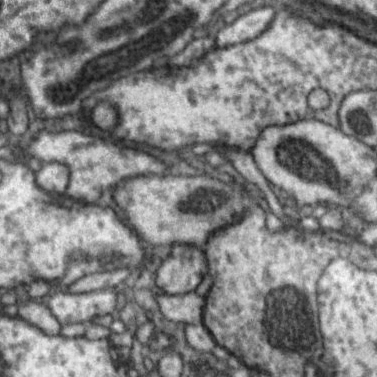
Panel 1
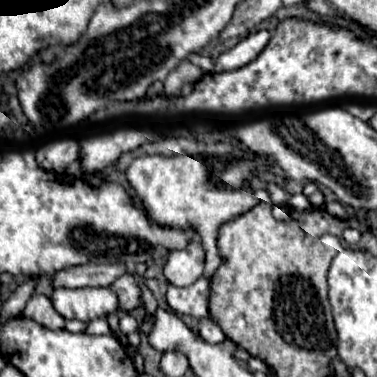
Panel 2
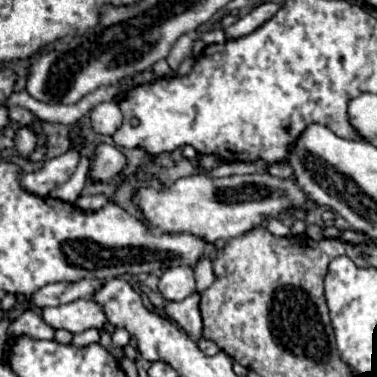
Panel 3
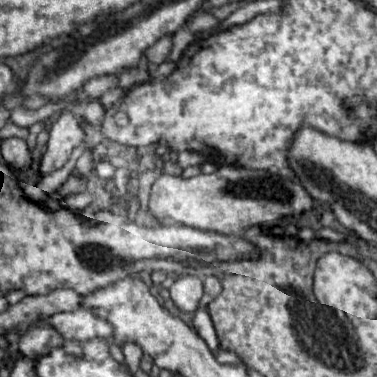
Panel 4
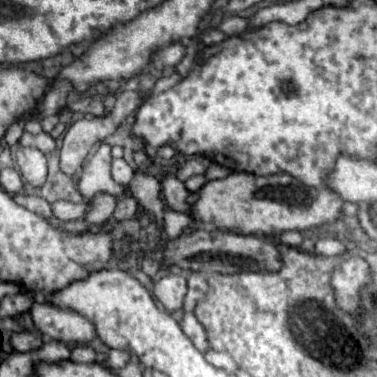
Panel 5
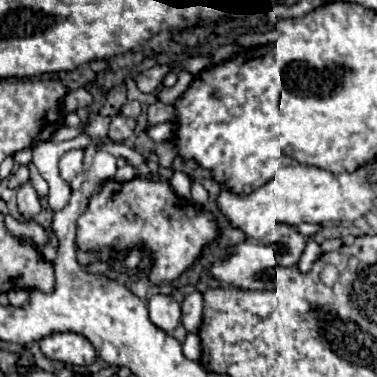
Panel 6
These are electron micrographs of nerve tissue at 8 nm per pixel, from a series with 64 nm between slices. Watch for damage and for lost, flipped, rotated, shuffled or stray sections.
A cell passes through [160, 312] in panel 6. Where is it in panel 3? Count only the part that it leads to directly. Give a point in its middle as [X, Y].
[177, 284]

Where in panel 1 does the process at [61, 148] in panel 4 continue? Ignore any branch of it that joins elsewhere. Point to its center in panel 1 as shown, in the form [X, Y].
[53, 178]

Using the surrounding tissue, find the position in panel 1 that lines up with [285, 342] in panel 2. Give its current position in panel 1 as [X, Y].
[278, 350]

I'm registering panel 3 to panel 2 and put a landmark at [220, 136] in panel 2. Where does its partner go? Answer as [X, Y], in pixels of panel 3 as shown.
[235, 171]

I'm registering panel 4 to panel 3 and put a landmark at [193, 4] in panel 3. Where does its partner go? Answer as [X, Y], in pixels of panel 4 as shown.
[180, 0]

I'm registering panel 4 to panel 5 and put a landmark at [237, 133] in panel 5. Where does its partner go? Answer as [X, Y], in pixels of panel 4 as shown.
[224, 129]

